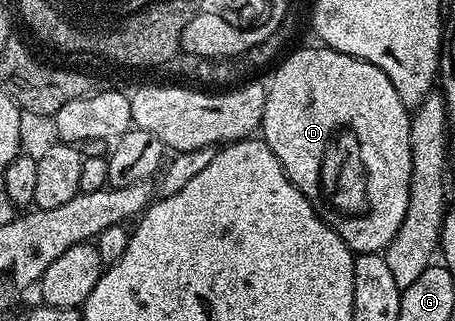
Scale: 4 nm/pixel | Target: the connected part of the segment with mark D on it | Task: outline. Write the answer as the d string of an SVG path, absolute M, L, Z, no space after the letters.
M317 47L296 49L269 73L260 136L276 154L286 177L310 199L318 217L340 234L351 252L385 253L392 238L396 238L396 230L400 230L400 222L404 222L404 214L408 214L412 112L400 102L400 94L396 94L396 86L392 86L384 70L346 52Z

